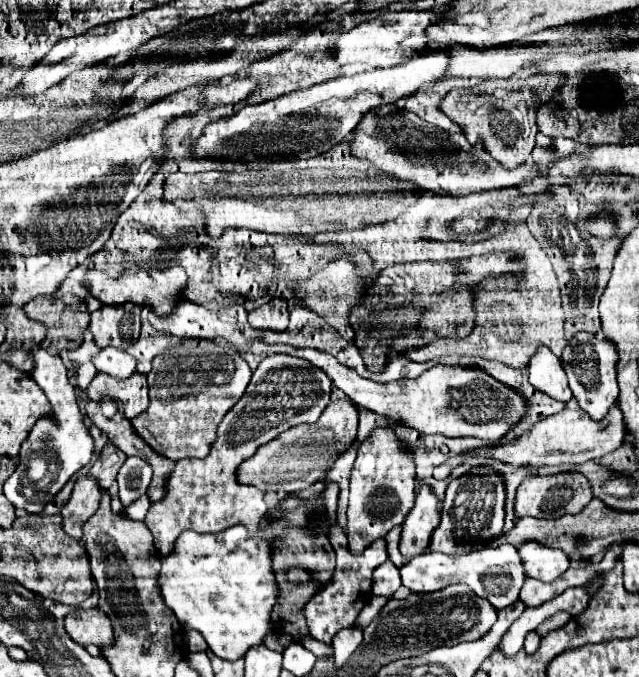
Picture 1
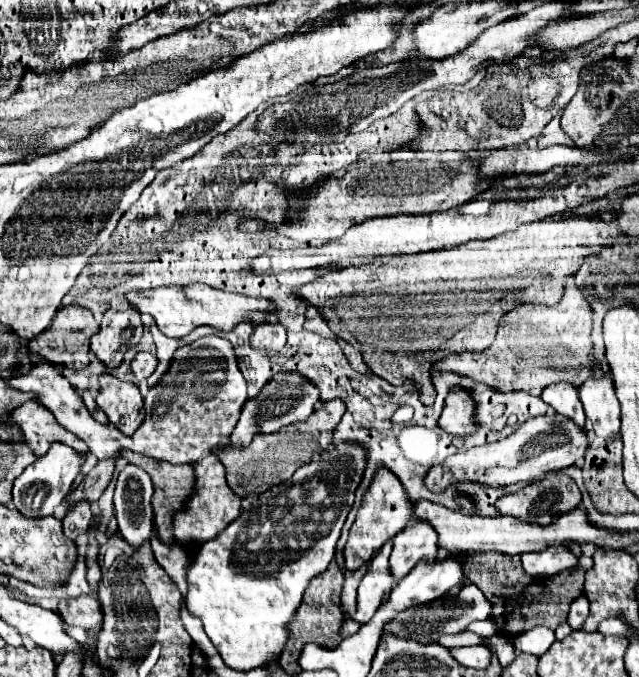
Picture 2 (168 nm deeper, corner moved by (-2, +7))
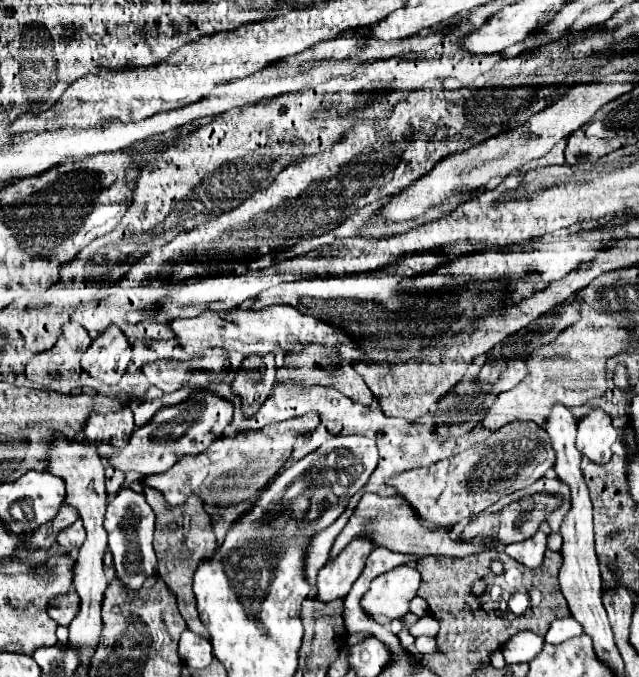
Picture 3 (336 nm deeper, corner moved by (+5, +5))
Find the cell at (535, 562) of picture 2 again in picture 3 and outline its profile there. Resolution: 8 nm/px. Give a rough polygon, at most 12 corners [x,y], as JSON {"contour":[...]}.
{"contour":[[546,533],[512,543],[506,553],[528,569],[542,565]]}

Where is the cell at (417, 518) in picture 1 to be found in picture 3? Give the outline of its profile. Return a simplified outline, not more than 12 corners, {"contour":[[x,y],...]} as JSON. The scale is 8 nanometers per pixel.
{"contour":[[396,567],[372,581],[360,607],[380,625],[402,619],[420,573]]}

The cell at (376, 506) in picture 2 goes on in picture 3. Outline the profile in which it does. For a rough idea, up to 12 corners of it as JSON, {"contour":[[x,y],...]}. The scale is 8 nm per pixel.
{"contour":[[356,539],[318,573],[316,599],[344,599],[372,543]]}

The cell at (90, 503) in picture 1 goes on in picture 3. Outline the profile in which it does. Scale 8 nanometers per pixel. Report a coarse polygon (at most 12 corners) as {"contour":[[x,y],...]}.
{"contour":[[80,519],[58,535],[66,553],[82,547],[86,531]]}

